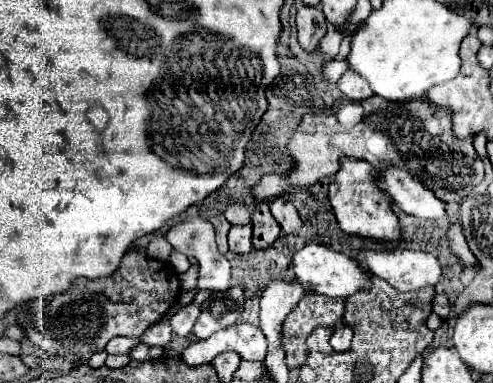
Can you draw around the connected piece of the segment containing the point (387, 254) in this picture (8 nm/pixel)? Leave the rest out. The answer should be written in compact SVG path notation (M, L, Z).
M381 249L359 251L353 257L397 291L417 291L425 285L435 285L441 277L439 259L425 251Z

